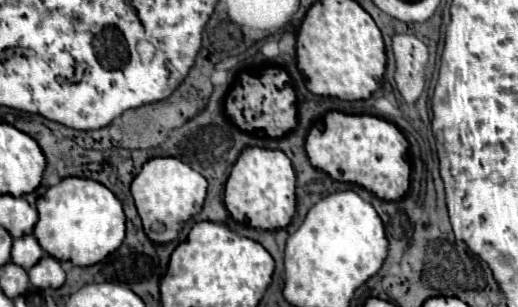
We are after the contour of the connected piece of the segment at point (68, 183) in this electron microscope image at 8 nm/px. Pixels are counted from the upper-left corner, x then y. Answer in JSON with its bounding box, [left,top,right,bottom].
[34,178,126,266]

